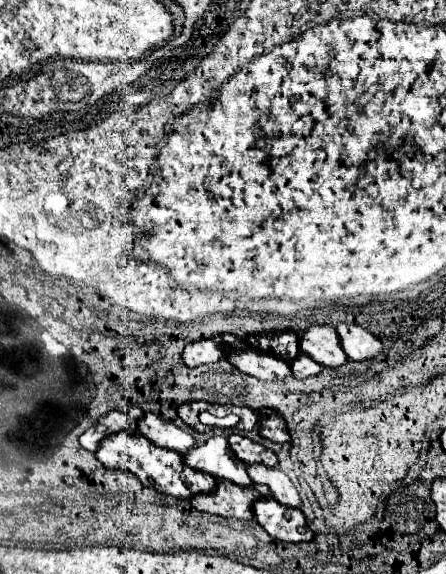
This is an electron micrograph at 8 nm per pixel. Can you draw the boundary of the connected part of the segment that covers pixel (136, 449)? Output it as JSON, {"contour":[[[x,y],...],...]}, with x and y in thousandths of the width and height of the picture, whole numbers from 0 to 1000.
{"contour":[[[289,753],[249,756],[244,763],[235,763],[226,770],[213,794],[235,808],[235,815],[289,819],[316,836],[321,847],[343,850],[361,861],[406,868],[406,871],[428,871],[442,861],[473,861],[487,847],[487,840],[473,826],[451,826],[451,822],[415,812],[415,801],[410,801],[406,791],[397,791],[388,784],[343,777],[343,770],[325,767],[316,756],[289,756]]]}

